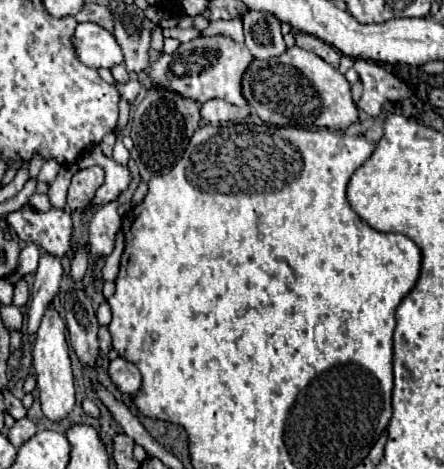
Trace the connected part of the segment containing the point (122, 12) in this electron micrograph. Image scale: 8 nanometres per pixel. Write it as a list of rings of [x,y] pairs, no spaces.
[[[120,2],[114,14],[114,38],[124,52],[124,64],[128,72],[142,72],[150,66],[148,48],[150,36],[156,30],[154,22],[148,22],[144,10],[134,4]]]

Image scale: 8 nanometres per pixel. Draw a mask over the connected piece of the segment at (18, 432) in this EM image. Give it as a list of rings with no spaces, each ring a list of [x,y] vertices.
[[[22,418],[22,420],[16,420],[16,424],[8,430],[8,440],[20,448],[24,442],[28,442],[32,436],[36,434],[36,424],[28,418]]]

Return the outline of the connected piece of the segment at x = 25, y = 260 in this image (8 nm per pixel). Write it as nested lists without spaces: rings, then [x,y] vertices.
[[[22,244],[22,252],[18,258],[18,274],[22,274],[22,276],[32,274],[38,266],[38,258],[40,258],[38,244]]]

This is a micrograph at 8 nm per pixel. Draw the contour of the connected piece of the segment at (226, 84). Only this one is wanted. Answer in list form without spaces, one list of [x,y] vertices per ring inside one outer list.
[[[202,36],[180,44],[174,54],[162,54],[150,66],[150,84],[152,88],[168,88],[170,92],[188,96],[188,100],[196,100],[200,104],[210,98],[220,98],[236,106],[246,106],[240,80],[250,62],[252,54],[244,44],[224,36]]]

